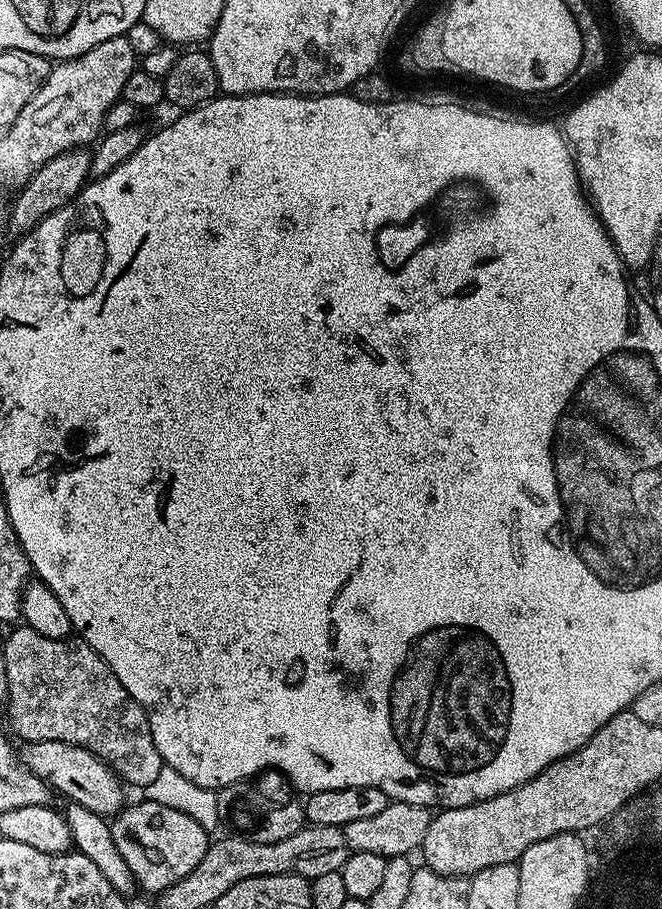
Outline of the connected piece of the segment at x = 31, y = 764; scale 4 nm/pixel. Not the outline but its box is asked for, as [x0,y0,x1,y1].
[18,740,125,818]

